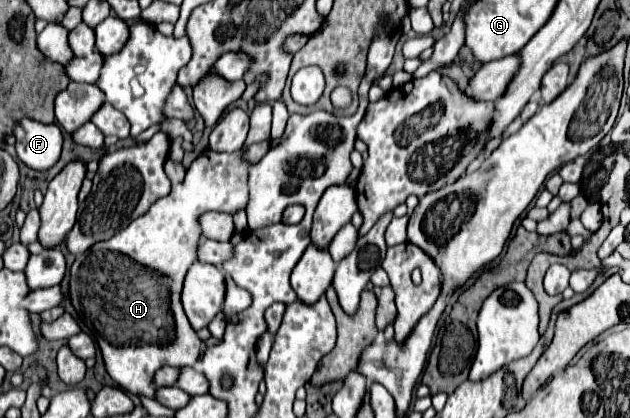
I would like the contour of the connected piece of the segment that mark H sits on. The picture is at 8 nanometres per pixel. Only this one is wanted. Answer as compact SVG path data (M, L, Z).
M256 104L250 116L252 116L250 132L240 150L228 154L228 152L214 152L206 148L190 164L190 168L186 170L186 178L178 186L174 186L168 196L154 202L146 214L136 218L130 226L114 234L110 240L98 242L86 252L86 260L82 262L78 272L78 288L70 290L72 304L78 312L84 332L88 332L96 340L98 348L102 350L106 372L124 390L136 396L154 398L156 386L152 384L152 374L156 374L160 366L194 366L202 352L202 340L192 330L184 314L184 308L180 306L180 294L188 268L198 260L196 246L200 246L200 238L202 238L200 214L206 212L236 214L238 210L246 210L248 206L248 170L252 162L248 162L244 154L248 146L270 138L272 106Z

